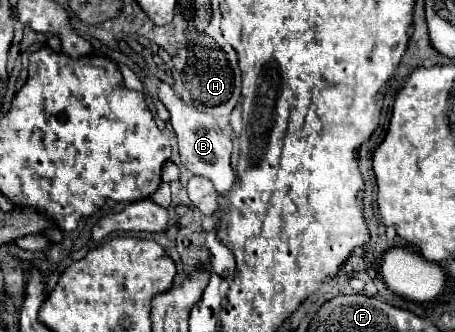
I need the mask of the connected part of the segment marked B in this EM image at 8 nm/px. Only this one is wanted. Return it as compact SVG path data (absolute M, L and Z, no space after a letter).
M167 83L159 85L159 99L161 99L161 103L167 107L167 111L171 115L169 123L173 125L173 131L175 131L177 141L179 141L181 163L193 175L207 177L215 185L219 195L227 195L229 189L235 183L235 173L231 171L231 163L229 163L229 157L231 157L231 139L225 137L225 133L217 125L217 121L209 113L199 111L197 107L187 105L183 99L179 99L175 95L175 91L171 89L171 85L167 85Z

